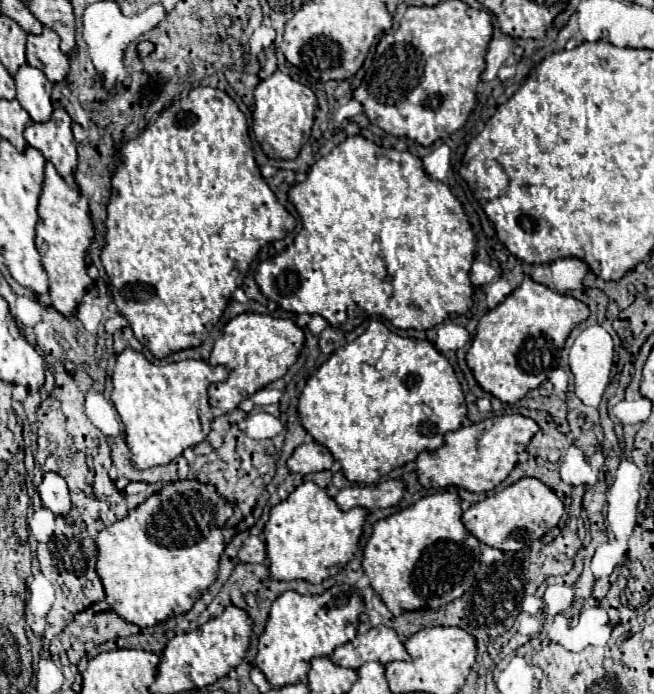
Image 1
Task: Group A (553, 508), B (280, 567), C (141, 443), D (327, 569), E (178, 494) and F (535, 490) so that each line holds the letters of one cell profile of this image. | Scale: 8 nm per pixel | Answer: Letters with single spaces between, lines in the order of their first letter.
A F
B D
C
E

